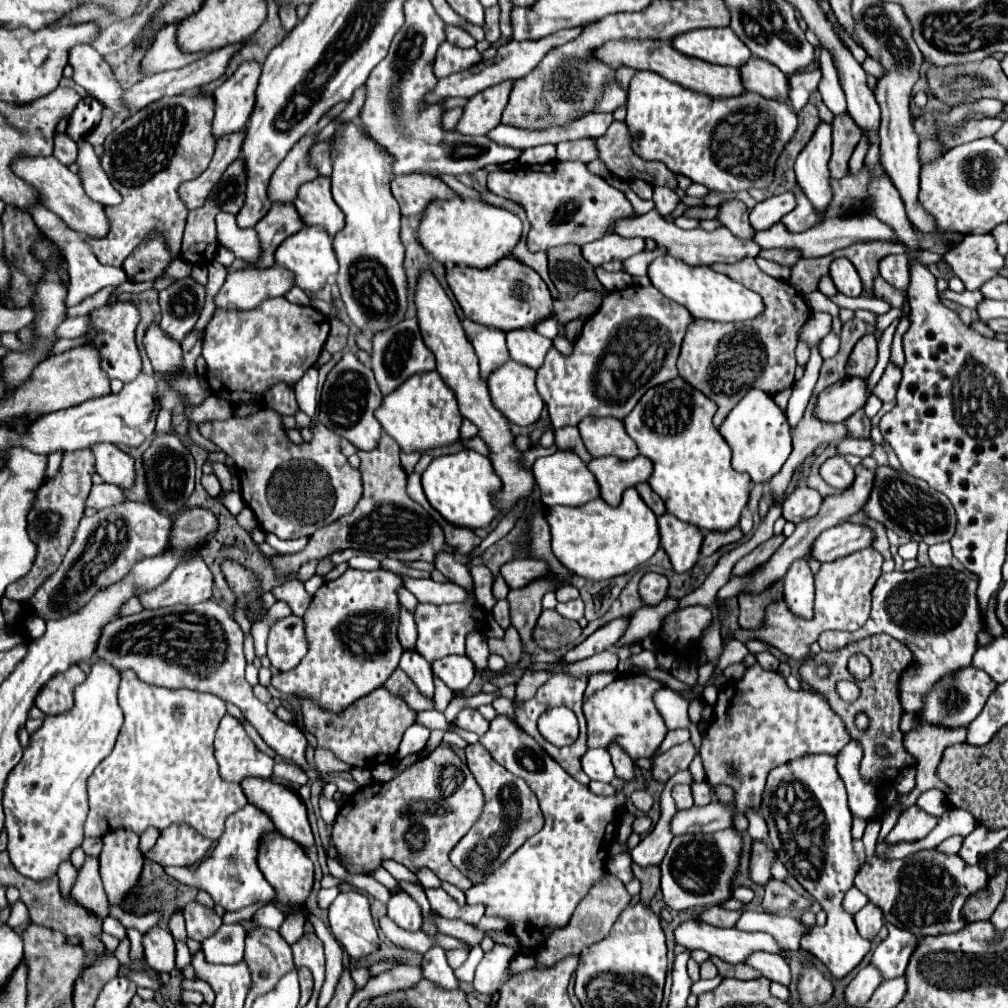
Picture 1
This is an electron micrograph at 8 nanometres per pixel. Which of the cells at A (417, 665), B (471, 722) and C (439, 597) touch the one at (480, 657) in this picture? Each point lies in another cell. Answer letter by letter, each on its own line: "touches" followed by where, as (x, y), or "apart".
A: apart
B: apart
C: apart

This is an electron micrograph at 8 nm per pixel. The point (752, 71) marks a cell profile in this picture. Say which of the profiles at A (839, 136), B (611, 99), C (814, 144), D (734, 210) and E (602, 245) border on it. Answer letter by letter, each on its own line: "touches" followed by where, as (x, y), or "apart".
A: apart
B: apart
C: apart
D: apart
E: apart

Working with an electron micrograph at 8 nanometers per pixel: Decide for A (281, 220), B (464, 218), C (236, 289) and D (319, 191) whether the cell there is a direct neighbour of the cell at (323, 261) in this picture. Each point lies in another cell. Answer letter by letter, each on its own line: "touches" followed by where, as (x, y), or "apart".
A: touches (283, 241)
B: apart
C: touches (288, 271)
D: touches (321, 228)

